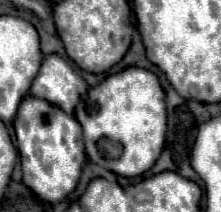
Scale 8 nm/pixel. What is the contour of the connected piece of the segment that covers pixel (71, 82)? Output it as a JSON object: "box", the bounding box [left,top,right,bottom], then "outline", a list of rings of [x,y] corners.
{"box":[30,55,88,113],"outline":[[[46,55],[30,87],[30,95],[44,99],[66,113],[74,113],[80,97],[88,91],[86,81],[60,55]]]}

